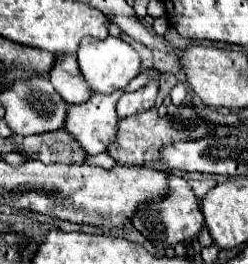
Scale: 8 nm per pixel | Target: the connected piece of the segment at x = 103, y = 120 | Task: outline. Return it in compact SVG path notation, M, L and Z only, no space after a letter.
M147 70L131 80L125 89L119 89L115 93L111 93L111 95L91 95L89 101L85 101L81 105L71 105L69 115L65 117L65 127L63 129L69 131L69 135L73 135L73 139L77 139L77 143L81 143L81 147L85 147L85 151L89 155L103 153L111 145L113 135L117 131L117 121L119 121L119 117L115 113L117 99L125 92L136 91L148 82L158 80L160 76L161 72L158 70Z

